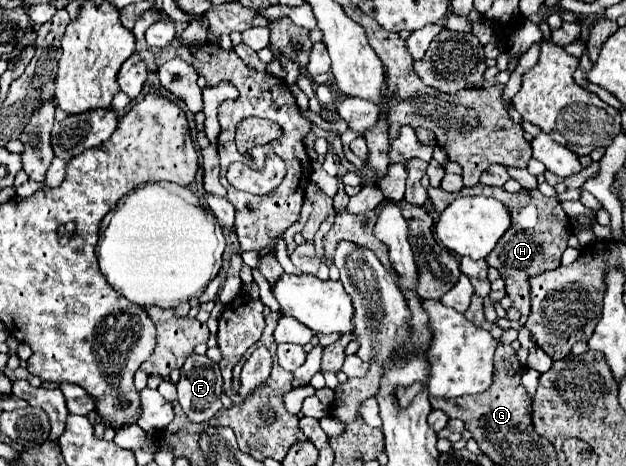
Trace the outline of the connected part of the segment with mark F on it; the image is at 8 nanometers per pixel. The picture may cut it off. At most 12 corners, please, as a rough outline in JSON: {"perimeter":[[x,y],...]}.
{"perimeter":[[191,354],[177,400],[193,422],[221,410],[221,370]]}

